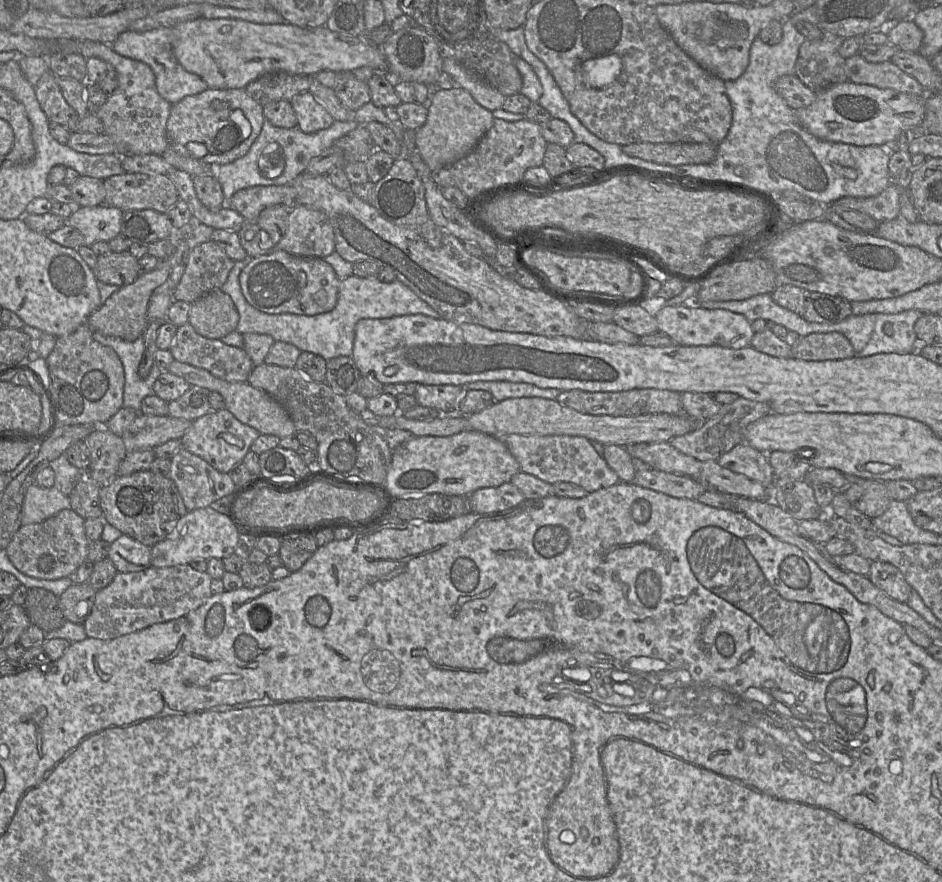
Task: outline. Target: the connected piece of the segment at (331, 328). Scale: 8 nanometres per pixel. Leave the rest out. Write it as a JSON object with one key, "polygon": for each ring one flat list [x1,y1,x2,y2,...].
{"polygon":[[337,251,323,259,333,267,341,280,338,300,332,311,313,316,292,313,268,314,254,308,244,297,239,281,239,275,248,263,248,259,235,261,221,290,231,297,238,311,239,322,236,331,242,335,245,333,267,334,275,341,292,344,300,351,318,354,328,361,338,356,352,355,355,328,361,319,382,319,409,314,441,318,438,312,398,279,384,283,377,277,358,277,353,274,353,263,343,259]]}

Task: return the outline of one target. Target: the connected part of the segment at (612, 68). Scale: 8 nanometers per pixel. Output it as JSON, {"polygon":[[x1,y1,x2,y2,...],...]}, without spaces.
{"polygon":[[616,54,585,61,583,81,591,88,602,88,614,82,621,73,622,61]]}

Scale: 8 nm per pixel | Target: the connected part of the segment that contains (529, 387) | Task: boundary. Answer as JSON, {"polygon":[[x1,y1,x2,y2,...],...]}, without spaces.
{"polygon":[[475,381,463,386,464,390,486,390,490,392,496,402,510,398,539,397,557,400,561,393,555,388,539,388,532,384,509,381]]}

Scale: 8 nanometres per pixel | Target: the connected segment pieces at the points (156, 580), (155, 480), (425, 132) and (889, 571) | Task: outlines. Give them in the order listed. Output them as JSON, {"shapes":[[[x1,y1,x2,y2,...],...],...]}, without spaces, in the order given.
{"shapes":[[[189,564,118,572,108,586,96,593,91,612,83,623,87,637,111,640,180,618,202,606,212,596,211,580,206,571,197,571]],[[150,470,117,475,108,485,101,486,99,497,103,521,149,547,164,540,177,521,188,513,175,483]],[[455,86,438,89,431,102,425,102,428,114,423,126,415,130,417,150,431,171,450,165,470,153,492,127,492,111,482,107,465,89]],[[872,561,868,578,886,595,899,602,906,603,913,591,900,570,887,562]]]}

